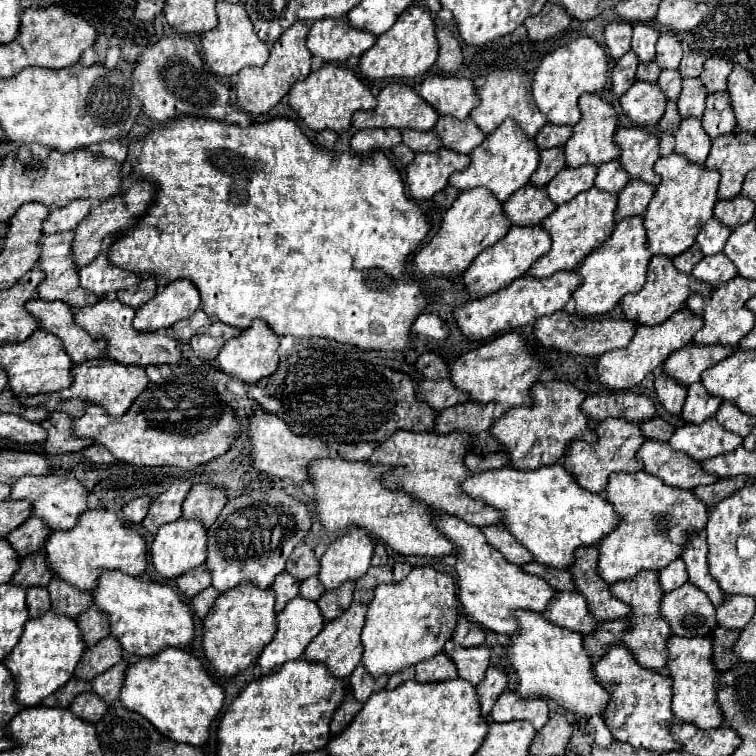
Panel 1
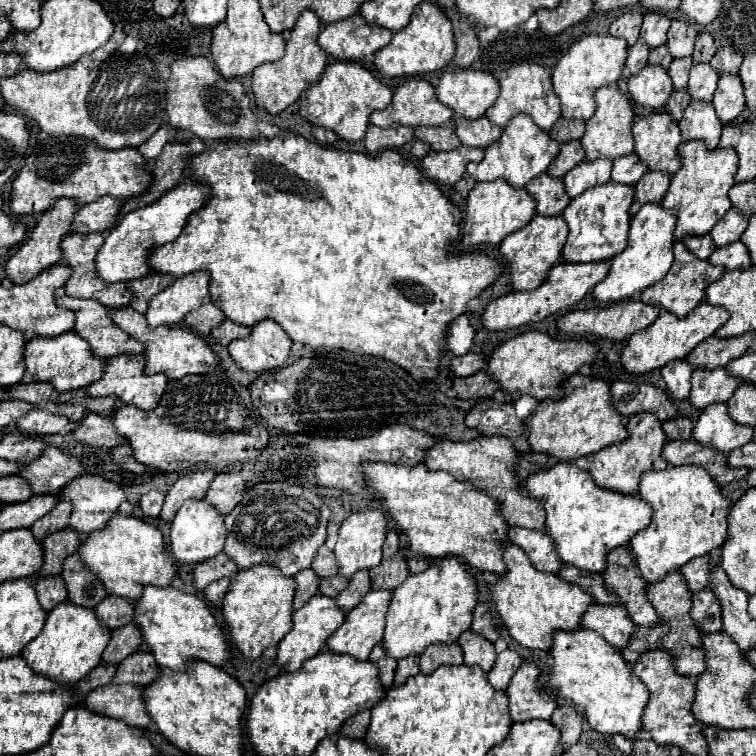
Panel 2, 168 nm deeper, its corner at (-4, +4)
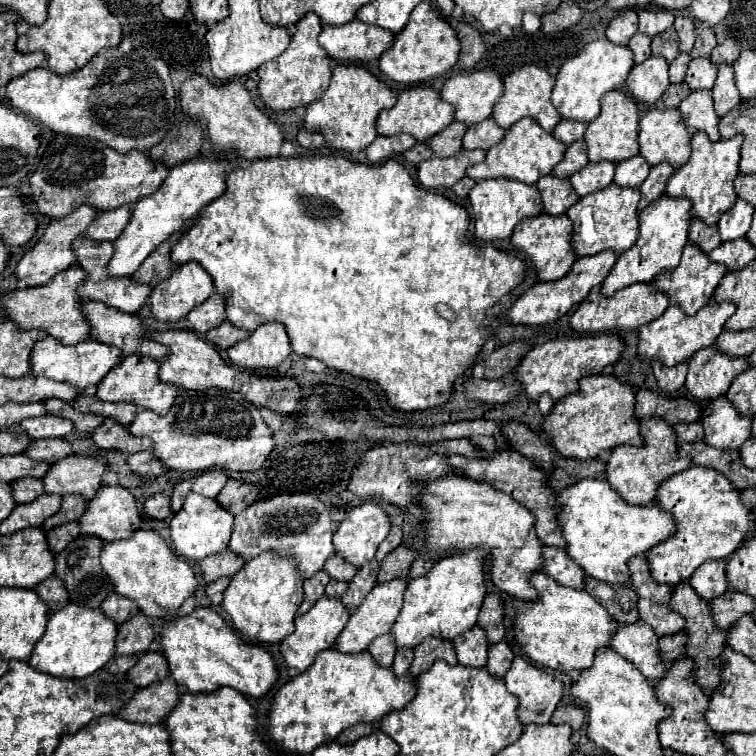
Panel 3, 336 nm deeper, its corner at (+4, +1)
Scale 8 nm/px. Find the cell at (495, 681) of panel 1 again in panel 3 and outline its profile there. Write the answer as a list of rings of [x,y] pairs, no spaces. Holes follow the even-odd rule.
[[[506,640],[498,642],[498,644],[490,644],[488,648],[488,672],[492,676],[504,676],[508,670],[510,670],[510,664],[514,660],[514,652],[510,648],[510,644]]]

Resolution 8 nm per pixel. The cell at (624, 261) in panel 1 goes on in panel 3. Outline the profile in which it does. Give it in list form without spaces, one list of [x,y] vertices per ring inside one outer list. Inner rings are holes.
[[[660,196],[654,202],[650,202],[640,214],[640,238],[638,244],[634,244],[630,250],[618,256],[612,272],[606,276],[602,284],[602,294],[612,296],[614,292],[634,284],[634,282],[648,282],[656,280],[660,272],[676,268],[682,256],[682,248],[688,242],[688,230],[692,222],[692,202],[688,198],[670,198],[670,196]]]

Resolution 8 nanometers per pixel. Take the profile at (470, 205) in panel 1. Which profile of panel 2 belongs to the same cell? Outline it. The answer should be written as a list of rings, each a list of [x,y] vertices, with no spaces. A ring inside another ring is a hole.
[[[496,179],[490,183],[476,183],[466,199],[466,217],[462,225],[462,249],[472,249],[478,245],[500,245],[506,235],[524,227],[534,217],[534,199],[524,189],[508,187],[506,181]]]

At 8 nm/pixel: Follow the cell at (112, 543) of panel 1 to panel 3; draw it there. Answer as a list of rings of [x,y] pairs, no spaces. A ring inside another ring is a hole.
[[[136,530],[128,540],[106,544],[100,554],[104,572],[114,582],[118,594],[134,600],[150,618],[176,616],[186,598],[192,598],[198,588],[198,578],[190,564],[176,556],[166,540],[154,530]]]

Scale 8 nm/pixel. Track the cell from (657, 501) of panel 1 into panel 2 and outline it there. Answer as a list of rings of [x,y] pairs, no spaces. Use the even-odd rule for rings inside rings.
[[[684,465],[668,467],[664,471],[646,471],[640,477],[638,497],[652,507],[652,519],[646,529],[630,539],[628,549],[646,583],[664,579],[666,573],[678,571],[692,557],[708,555],[724,543],[730,503],[722,497],[720,487],[704,469]]]

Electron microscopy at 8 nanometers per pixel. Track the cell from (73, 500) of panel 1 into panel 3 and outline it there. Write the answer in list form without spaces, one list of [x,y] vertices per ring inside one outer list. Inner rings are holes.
[[[104,486],[104,488],[100,488],[100,492],[88,502],[86,512],[78,518],[82,534],[98,536],[104,542],[130,538],[132,532],[142,528],[142,520],[144,518],[142,518],[142,512],[136,506],[136,498],[126,488],[120,488],[120,486]]]

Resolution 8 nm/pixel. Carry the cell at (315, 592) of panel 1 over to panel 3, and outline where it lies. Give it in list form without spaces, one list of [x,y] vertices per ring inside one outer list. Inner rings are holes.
[[[330,580],[326,586],[326,594],[330,598],[340,598],[348,588],[348,582],[340,582],[340,580]]]

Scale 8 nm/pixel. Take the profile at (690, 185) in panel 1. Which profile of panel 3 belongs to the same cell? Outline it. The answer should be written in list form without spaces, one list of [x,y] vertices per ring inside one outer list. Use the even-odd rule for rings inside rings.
[[[696,132],[692,138],[692,156],[682,168],[678,168],[672,174],[666,186],[666,194],[672,198],[678,198],[678,196],[690,198],[694,202],[692,216],[704,220],[706,224],[716,224],[720,216],[728,212],[738,200],[734,192],[734,178],[738,174],[742,142],[744,142],[742,134],[728,138],[728,140],[712,142],[706,132]]]

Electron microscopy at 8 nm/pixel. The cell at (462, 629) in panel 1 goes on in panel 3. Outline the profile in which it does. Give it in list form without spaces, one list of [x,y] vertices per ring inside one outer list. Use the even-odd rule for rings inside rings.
[[[490,592],[484,600],[484,606],[478,616],[478,624],[486,630],[488,642],[496,644],[506,636],[506,626],[504,626],[504,604],[502,596],[496,592]]]

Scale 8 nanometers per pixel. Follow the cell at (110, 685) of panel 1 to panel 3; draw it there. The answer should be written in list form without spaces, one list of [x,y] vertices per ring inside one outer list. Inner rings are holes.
[[[146,652],[128,674],[132,676],[134,684],[144,688],[144,686],[148,686],[152,682],[164,680],[170,674],[168,672],[168,660],[160,652]]]

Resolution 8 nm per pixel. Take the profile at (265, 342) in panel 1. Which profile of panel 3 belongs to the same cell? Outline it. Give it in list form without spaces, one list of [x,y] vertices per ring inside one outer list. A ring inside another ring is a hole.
[[[278,322],[258,326],[250,338],[228,348],[230,362],[240,368],[274,368],[292,354],[286,328]]]

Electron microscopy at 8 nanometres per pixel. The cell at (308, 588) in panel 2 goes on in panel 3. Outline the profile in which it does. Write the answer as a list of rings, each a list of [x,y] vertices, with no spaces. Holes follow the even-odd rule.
[[[324,570],[318,572],[316,576],[304,580],[304,602],[298,608],[298,614],[306,614],[324,596],[324,588],[328,582],[330,582],[330,578],[328,578],[328,572],[324,572]]]

